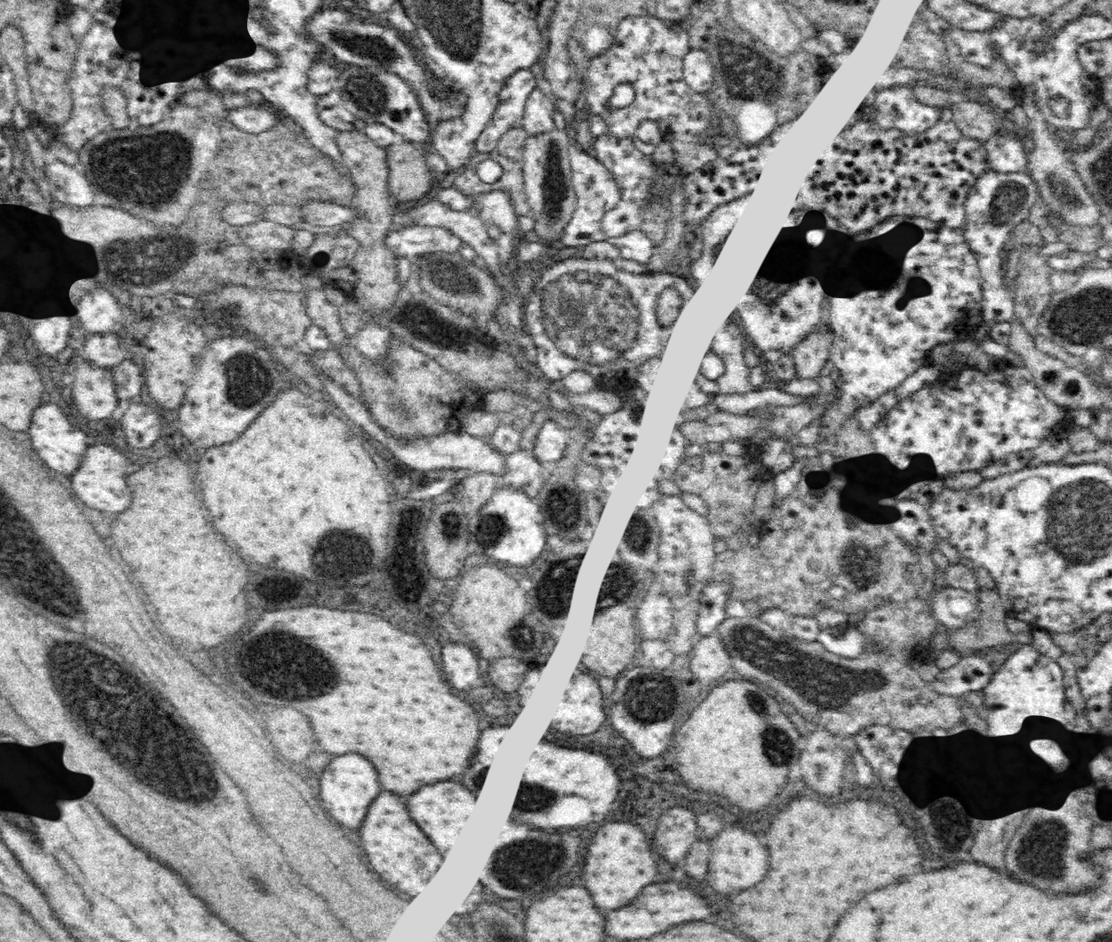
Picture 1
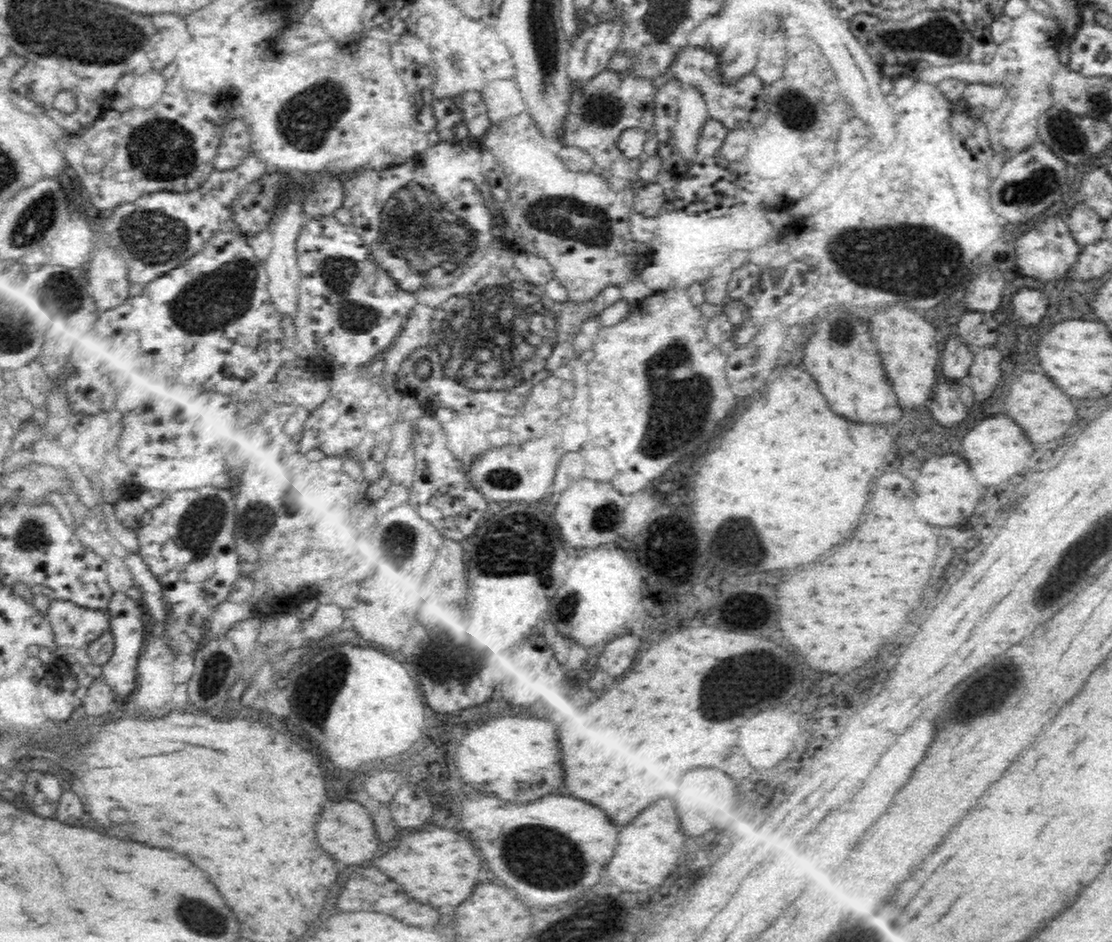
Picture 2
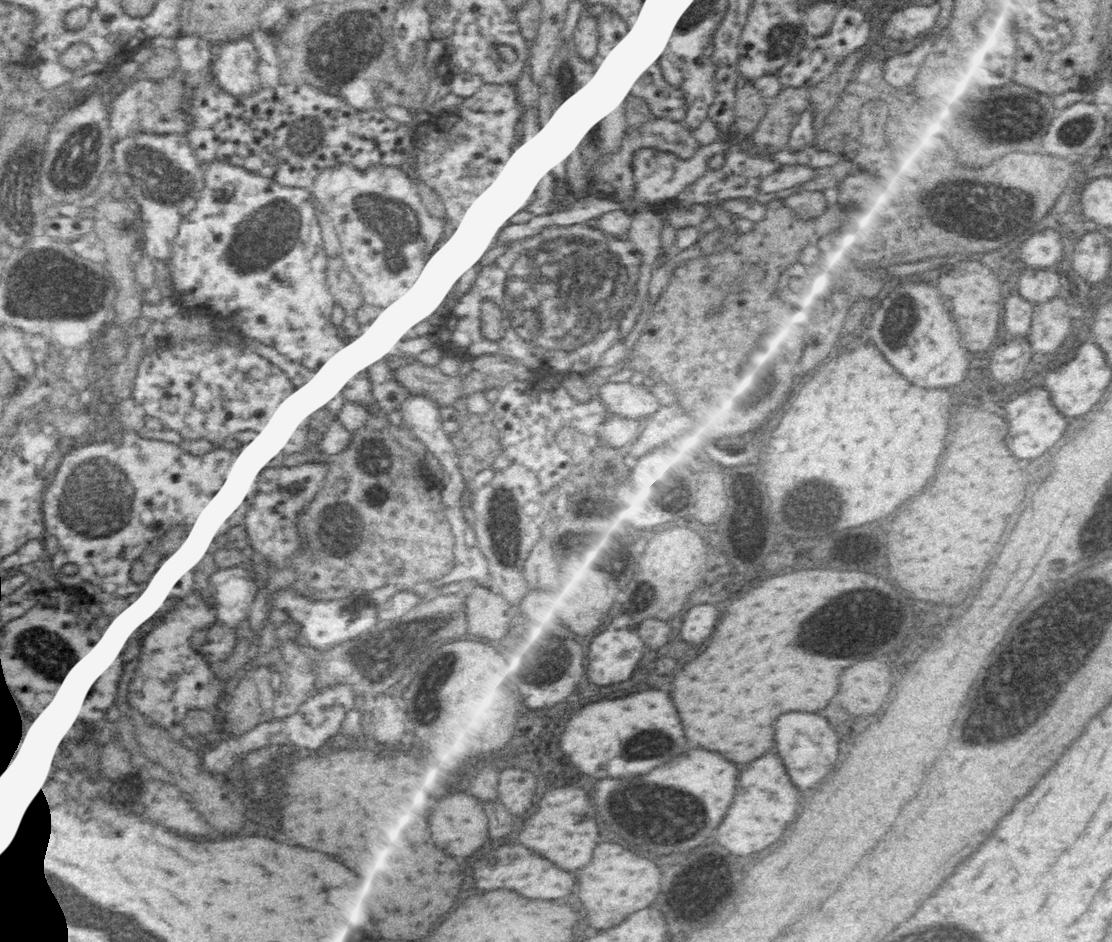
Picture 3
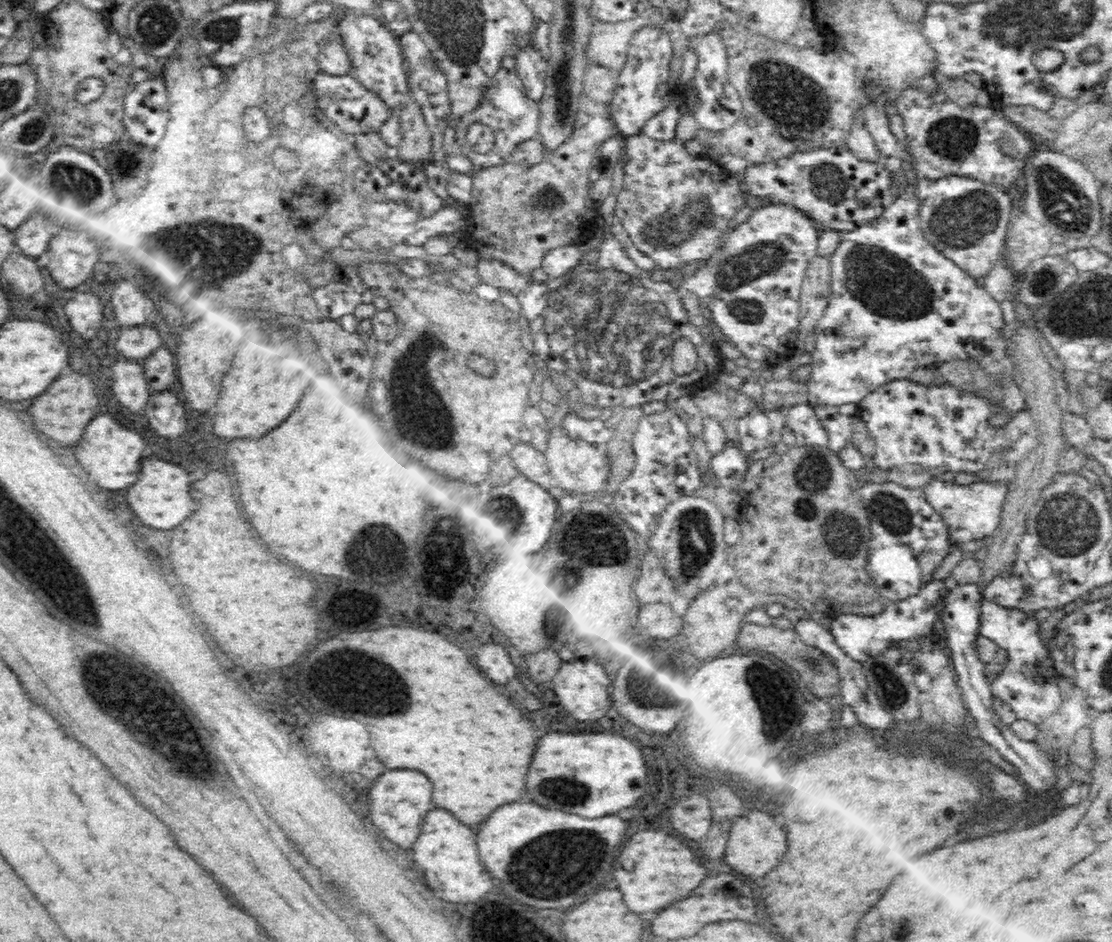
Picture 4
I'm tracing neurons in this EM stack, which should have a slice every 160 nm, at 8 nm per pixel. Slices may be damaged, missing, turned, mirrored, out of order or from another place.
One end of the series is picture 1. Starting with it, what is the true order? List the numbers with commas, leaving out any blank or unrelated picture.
1, 3, 4, 2

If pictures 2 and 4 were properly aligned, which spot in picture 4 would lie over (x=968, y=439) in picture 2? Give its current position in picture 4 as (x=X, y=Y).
(x=154, y=441)

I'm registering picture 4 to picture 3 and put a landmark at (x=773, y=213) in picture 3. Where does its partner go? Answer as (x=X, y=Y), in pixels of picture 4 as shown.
(x=391, y=257)

